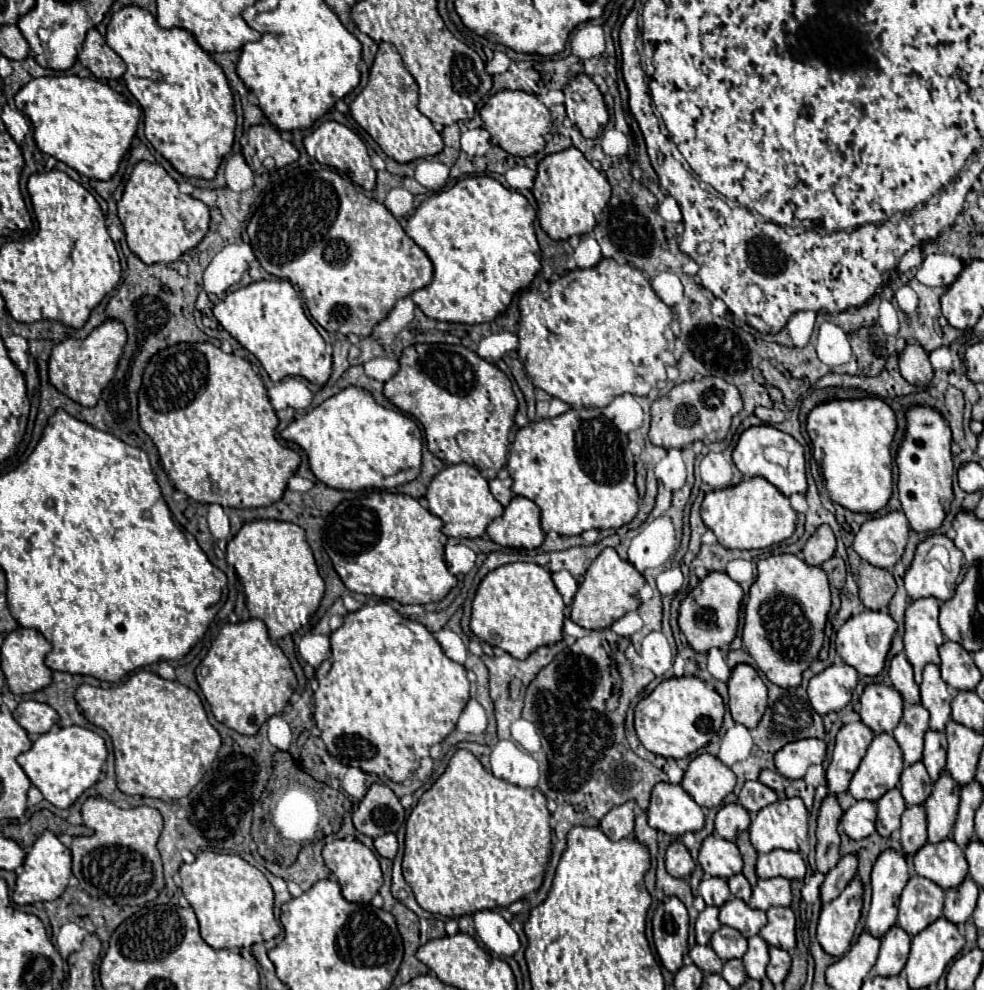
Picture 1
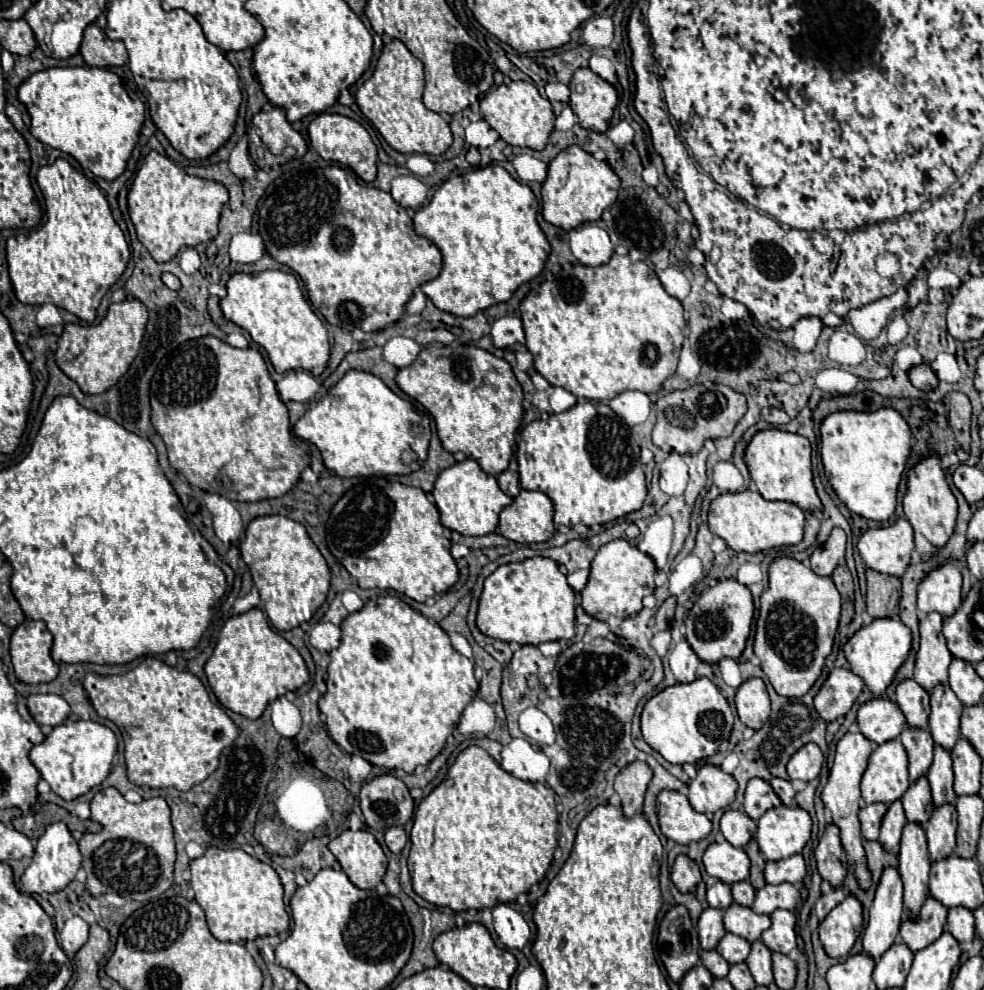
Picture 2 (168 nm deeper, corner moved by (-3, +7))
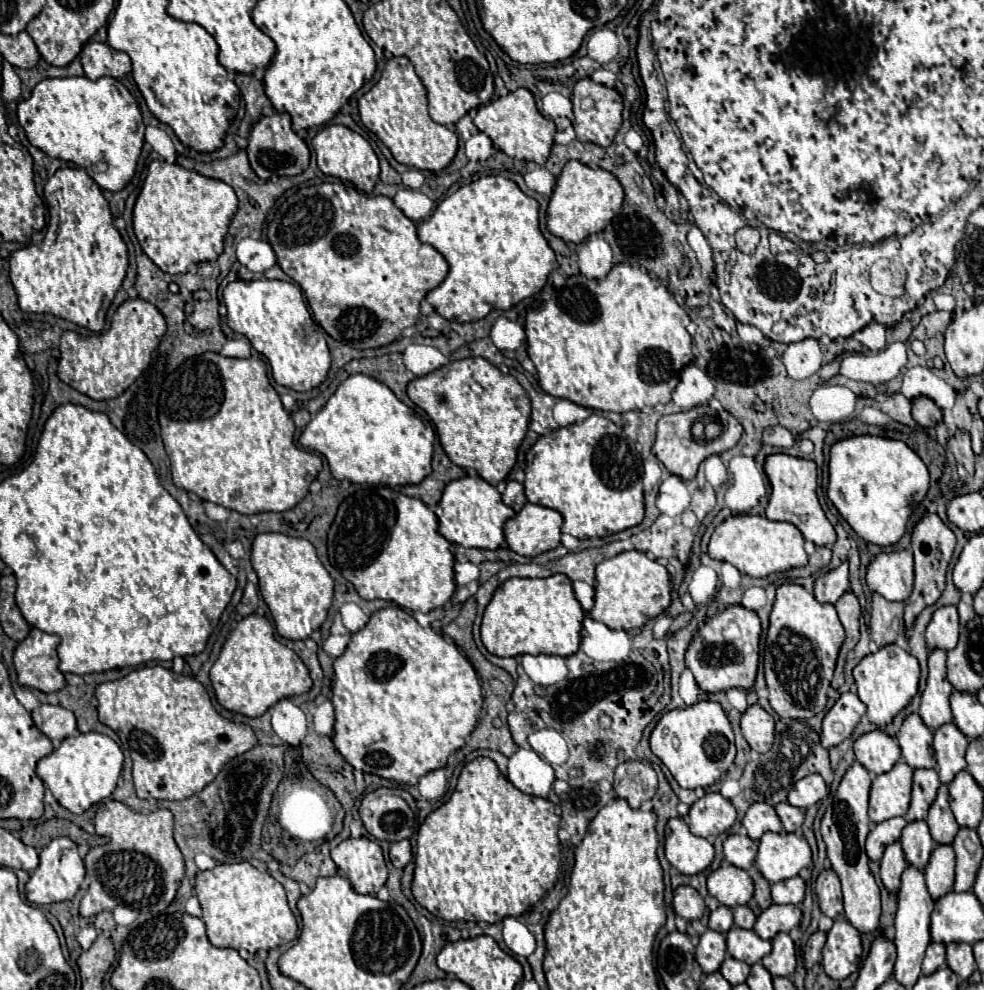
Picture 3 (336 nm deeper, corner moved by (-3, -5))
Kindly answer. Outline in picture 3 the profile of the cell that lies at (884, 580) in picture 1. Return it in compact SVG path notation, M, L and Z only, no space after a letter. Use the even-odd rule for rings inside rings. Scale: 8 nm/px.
M872 594L872 608L870 608L870 636L878 646L886 646L896 642L898 634L902 632L902 618L904 604L890 602L880 594Z

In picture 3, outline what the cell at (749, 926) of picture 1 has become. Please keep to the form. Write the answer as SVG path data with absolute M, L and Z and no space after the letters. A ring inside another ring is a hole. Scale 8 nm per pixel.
M732 926L728 930L726 944L728 944L728 954L746 964L760 962L760 958L766 956L772 948L770 940L760 938L754 930L744 930L744 928L736 928L736 926Z

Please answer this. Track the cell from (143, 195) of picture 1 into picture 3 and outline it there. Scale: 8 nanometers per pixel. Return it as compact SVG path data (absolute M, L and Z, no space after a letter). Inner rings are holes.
M154 160L148 168L148 176L134 204L134 234L144 250L144 254L166 274L184 274L190 264L216 260L224 246L224 234L238 208L238 198L234 190L212 178L204 178L192 170L178 164L168 164L164 160Z

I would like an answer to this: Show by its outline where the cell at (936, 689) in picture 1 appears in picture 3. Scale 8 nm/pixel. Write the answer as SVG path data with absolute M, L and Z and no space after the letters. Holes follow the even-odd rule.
M954 722L942 724L934 730L934 752L936 752L936 770L940 782L950 784L956 772L966 768L964 752L968 746L968 738L956 728Z

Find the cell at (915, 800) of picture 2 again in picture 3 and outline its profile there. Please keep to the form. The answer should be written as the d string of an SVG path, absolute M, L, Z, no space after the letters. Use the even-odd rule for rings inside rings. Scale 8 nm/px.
M912 820L904 826L902 836L900 836L900 844L904 848L906 860L910 864L916 864L920 870L924 870L924 866L928 864L928 858L934 850L934 840L928 832L928 824L926 820Z

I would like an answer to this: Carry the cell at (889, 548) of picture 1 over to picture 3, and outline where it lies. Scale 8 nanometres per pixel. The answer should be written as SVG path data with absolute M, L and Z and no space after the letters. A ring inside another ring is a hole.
M896 550L876 554L866 568L866 584L886 600L902 602L908 598L914 586L912 552Z

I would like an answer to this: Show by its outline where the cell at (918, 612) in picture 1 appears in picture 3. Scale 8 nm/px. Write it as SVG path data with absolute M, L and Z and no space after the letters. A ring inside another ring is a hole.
M936 648L928 654L928 680L920 694L920 716L930 730L940 724L952 722L952 710L948 696L952 694L952 684L946 678L946 652Z

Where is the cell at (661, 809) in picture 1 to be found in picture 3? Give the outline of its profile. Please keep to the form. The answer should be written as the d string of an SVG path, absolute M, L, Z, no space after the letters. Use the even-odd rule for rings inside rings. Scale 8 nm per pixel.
M670 818L666 824L666 858L682 874L706 870L714 858L714 846L688 830L682 818Z

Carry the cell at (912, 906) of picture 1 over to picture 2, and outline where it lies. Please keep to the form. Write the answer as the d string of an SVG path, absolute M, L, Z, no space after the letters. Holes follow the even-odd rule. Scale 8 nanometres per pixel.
M928 896L928 900L922 906L920 912L920 920L912 922L908 918L904 918L902 926L900 926L900 936L904 938L906 946L912 952L918 952L920 948L926 948L928 944L936 942L946 926L946 908L932 900L932 896Z

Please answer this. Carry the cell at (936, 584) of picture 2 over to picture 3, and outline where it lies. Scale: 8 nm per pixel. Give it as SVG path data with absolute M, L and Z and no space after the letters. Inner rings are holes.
M942 606L932 614L932 620L926 628L926 642L928 648L942 648L952 650L958 642L958 610L956 606Z

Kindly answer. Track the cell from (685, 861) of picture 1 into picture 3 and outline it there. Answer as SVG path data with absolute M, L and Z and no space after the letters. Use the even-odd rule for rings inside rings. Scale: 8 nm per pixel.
M678 886L674 890L674 910L688 922L698 920L704 912L704 900L692 886Z

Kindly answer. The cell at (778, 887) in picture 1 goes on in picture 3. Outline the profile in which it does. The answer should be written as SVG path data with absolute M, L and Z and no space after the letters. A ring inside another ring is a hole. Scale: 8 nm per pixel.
M770 904L770 908L758 916L754 932L760 938L772 940L778 932L790 932L796 924L800 924L800 918L802 910L796 904Z

